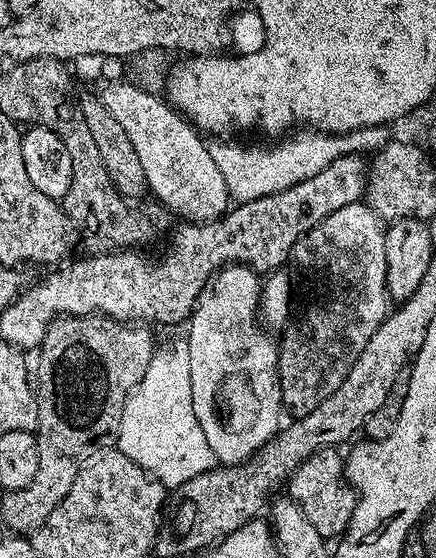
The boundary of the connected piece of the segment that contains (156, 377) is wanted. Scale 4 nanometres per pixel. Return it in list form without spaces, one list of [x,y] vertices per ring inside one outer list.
[[[184,340],[158,344],[136,389],[129,394],[115,429],[116,448],[166,487],[176,487],[214,468],[215,458],[189,394],[189,346]]]

